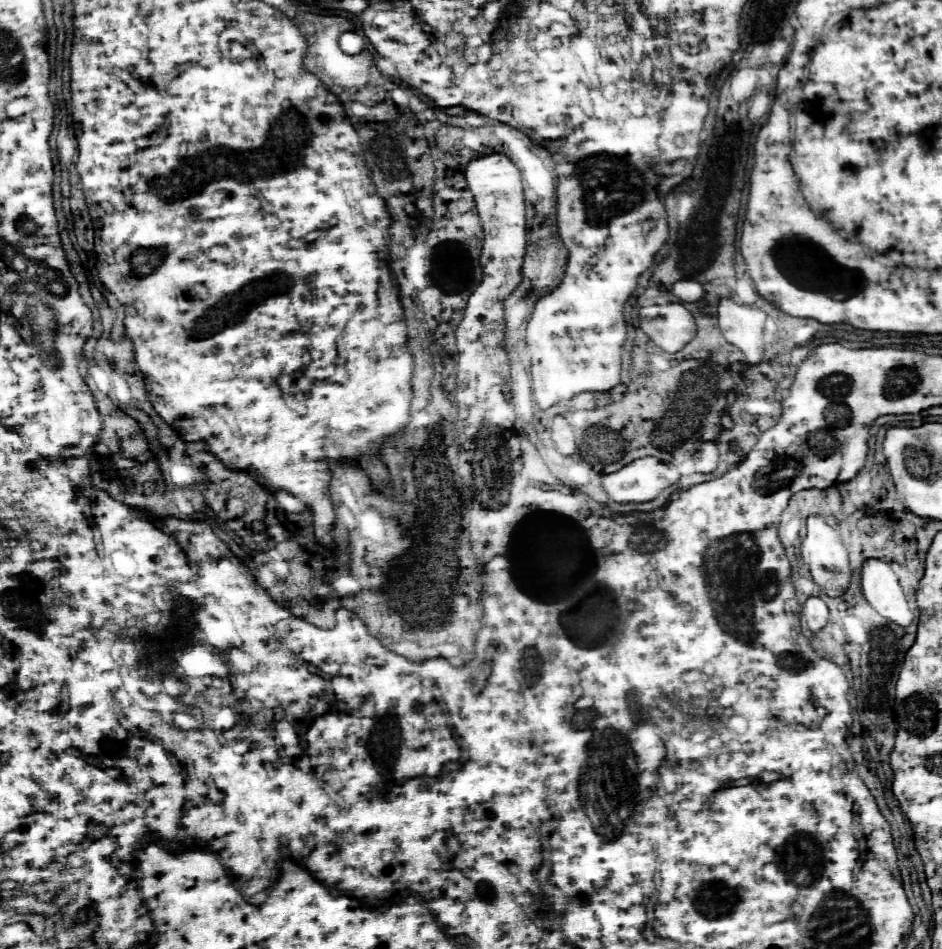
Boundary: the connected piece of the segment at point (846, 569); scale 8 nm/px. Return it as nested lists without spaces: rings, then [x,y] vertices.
[[[818,515],[808,517],[808,533],[802,541],[802,561],[810,569],[814,581],[820,585],[820,589],[828,597],[840,597],[848,589],[850,583],[850,563],[848,563],[848,551],[840,539],[840,535]]]

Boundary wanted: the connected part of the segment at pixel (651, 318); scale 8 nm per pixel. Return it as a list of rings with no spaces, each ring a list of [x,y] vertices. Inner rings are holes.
[[[682,303],[640,309],[640,329],[666,353],[680,351],[696,337],[694,315]]]

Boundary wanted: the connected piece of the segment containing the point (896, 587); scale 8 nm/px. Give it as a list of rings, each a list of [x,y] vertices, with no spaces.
[[[866,559],[862,565],[862,593],[868,603],[896,625],[910,625],[912,611],[902,593],[896,573],[880,559]]]

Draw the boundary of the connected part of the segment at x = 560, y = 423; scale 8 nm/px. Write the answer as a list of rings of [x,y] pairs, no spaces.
[[[558,419],[552,431],[554,431],[552,437],[554,437],[554,443],[558,445],[558,449],[564,455],[574,455],[576,453],[576,441],[574,441],[574,433],[568,427],[568,423],[564,419]]]

